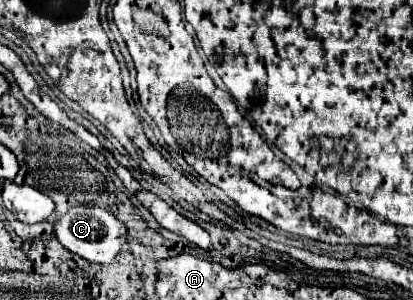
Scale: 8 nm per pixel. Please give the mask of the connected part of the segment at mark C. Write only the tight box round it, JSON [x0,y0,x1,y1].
[48,205,126,263]

